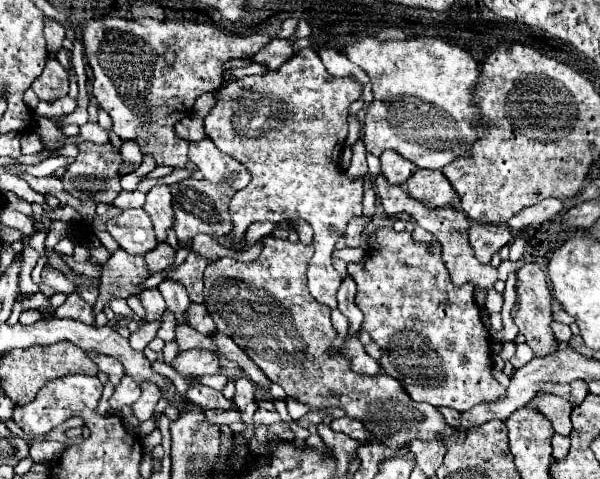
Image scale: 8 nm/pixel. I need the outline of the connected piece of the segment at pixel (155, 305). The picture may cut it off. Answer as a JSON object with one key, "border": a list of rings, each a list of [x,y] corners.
{"border":[[[152,288],[152,290],[144,290],[140,296],[140,302],[146,310],[146,320],[152,322],[152,320],[158,320],[164,312],[166,312],[166,306],[164,306],[164,298],[162,294],[158,292],[158,288]]]}

